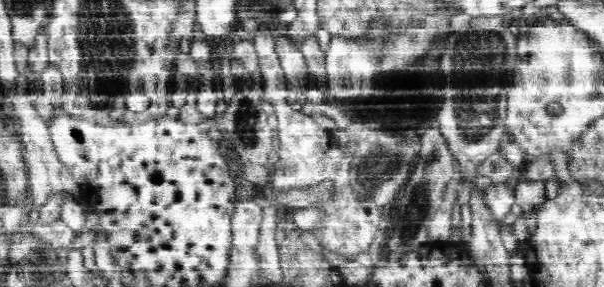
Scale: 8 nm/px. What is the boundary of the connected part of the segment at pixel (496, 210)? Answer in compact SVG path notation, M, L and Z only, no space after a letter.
M493 182L486 189L482 190L480 203L484 209L488 210L488 214L492 217L492 221L496 223L501 237L501 233L505 233L503 230L508 226L505 223L505 217L509 215L511 208L516 203L513 190L507 188L504 182Z

